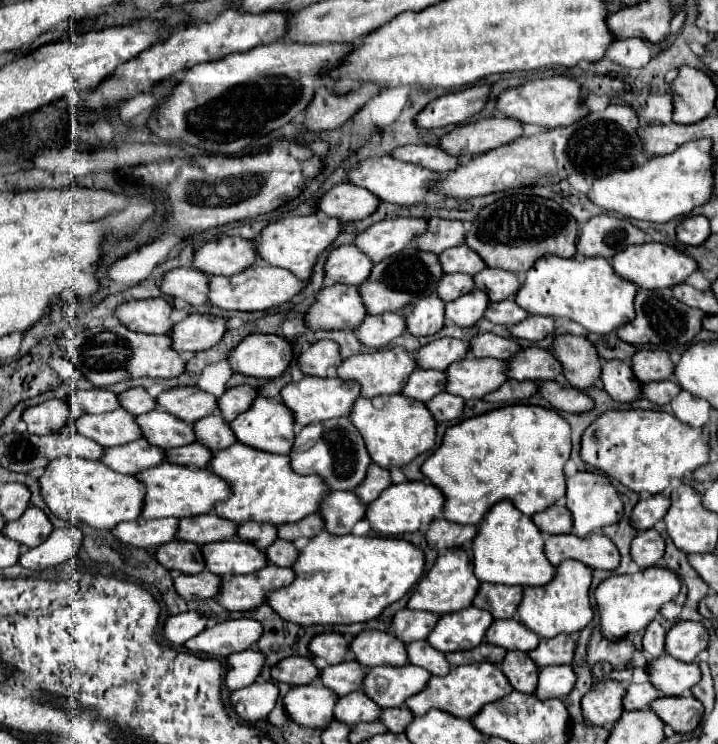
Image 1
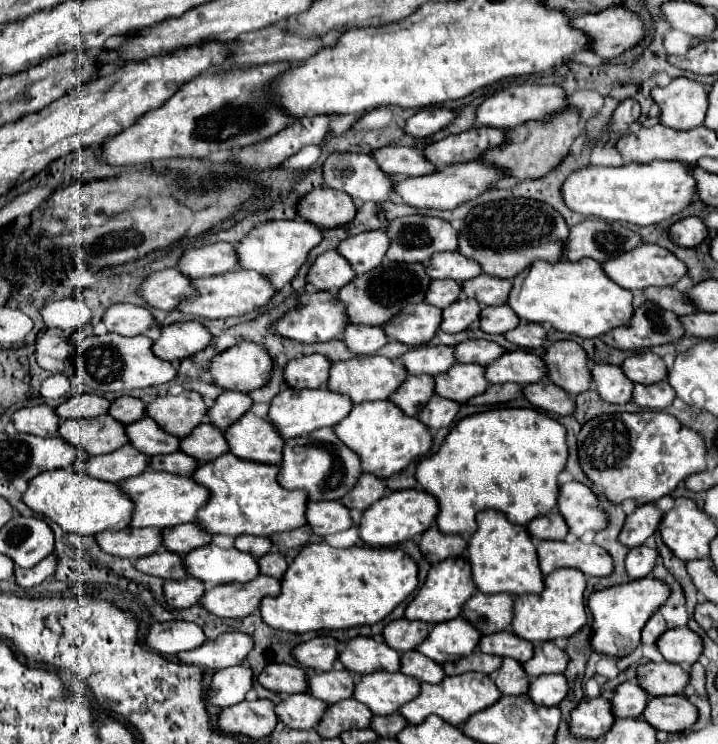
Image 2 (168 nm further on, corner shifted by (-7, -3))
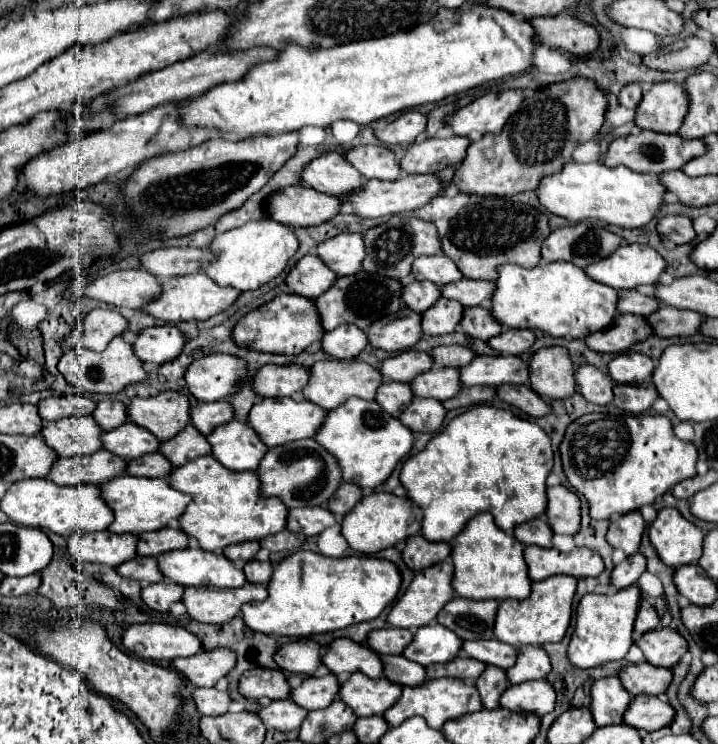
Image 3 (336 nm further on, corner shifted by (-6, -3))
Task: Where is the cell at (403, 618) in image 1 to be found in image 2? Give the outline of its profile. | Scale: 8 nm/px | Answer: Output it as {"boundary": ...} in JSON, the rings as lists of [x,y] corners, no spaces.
{"boundary":[[[398,619],[384,627],[384,643],[390,645],[394,651],[404,653],[404,651],[418,647],[418,643],[424,641],[428,631],[430,631],[430,625],[426,625],[422,621]]]}

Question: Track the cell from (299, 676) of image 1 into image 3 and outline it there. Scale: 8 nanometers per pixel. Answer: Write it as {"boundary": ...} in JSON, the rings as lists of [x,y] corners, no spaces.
{"boundary":[[[249,669],[243,673],[239,681],[239,691],[247,699],[287,699],[291,695],[291,687],[281,669]]]}

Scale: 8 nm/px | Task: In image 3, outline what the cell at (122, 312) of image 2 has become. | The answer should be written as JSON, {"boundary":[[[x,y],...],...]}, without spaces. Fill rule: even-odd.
{"boundary":[[[93,309],[75,329],[73,333],[63,341],[65,347],[87,347],[95,351],[103,351],[107,343],[121,335],[127,329],[127,319],[113,311],[113,309]],[[89,343],[103,343],[103,345],[89,345]]]}

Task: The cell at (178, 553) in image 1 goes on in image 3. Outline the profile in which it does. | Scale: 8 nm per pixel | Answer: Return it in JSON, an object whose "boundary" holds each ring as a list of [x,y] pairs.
{"boundary":[[[135,557],[131,561],[125,561],[123,565],[117,567],[117,571],[127,577],[127,579],[135,579],[135,581],[149,581],[149,583],[159,583],[165,579],[165,575],[161,573],[157,559],[155,557]]]}

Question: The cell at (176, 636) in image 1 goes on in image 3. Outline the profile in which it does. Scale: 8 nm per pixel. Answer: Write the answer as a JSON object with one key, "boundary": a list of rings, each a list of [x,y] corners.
{"boundary":[[[167,623],[131,625],[123,633],[123,645],[141,659],[173,661],[175,657],[189,657],[201,649],[201,641],[185,627]]]}

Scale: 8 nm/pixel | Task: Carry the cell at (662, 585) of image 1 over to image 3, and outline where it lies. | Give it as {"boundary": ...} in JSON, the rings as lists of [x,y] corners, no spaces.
{"boundary":[[[637,585],[607,595],[587,593],[577,605],[577,627],[569,643],[569,659],[581,669],[603,665],[605,661],[621,661],[633,645],[633,625],[639,613],[641,591]]]}

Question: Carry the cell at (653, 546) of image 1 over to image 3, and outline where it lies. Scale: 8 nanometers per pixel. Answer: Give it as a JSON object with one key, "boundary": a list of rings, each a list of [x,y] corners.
{"boundary":[[[643,553],[629,555],[625,561],[621,561],[619,565],[615,565],[615,569],[611,573],[611,583],[617,589],[625,589],[625,587],[637,583],[637,579],[645,571],[645,563],[647,563],[647,559],[645,559]]]}

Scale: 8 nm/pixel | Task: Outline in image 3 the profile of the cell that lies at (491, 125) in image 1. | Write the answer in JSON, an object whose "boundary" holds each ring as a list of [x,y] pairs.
{"boundary":[[[469,137],[425,139],[421,143],[413,143],[399,163],[405,173],[439,173],[446,167],[457,170],[465,159],[469,145]]]}

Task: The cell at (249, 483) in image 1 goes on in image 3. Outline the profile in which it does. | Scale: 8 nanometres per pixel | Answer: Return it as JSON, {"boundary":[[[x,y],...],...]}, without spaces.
{"boundary":[[[213,455],[191,461],[185,467],[175,467],[169,483],[191,495],[191,503],[179,519],[179,529],[195,537],[205,551],[221,553],[227,545],[243,541],[261,541],[267,535],[285,529],[287,507],[277,497],[261,495],[261,481],[253,471],[229,471]]]}

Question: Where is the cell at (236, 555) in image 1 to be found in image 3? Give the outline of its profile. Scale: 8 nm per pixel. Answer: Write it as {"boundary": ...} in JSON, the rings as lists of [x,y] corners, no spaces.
{"boundary":[[[177,549],[177,551],[167,551],[165,555],[159,555],[159,567],[161,573],[165,573],[165,577],[173,579],[175,583],[189,587],[217,587],[217,589],[233,589],[233,587],[243,587],[247,583],[243,569],[237,563],[231,563],[231,559],[227,559],[221,553],[209,553],[209,551],[201,551],[201,549]]]}

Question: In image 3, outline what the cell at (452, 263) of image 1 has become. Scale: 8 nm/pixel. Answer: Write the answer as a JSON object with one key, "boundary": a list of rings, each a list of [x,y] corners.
{"boundary":[[[443,253],[431,255],[431,257],[419,257],[413,263],[411,271],[417,281],[433,281],[437,285],[447,285],[447,283],[463,279],[459,267]]]}

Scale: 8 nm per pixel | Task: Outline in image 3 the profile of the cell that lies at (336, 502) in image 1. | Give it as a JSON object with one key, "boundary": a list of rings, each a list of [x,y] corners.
{"boundary":[[[297,507],[297,509],[289,509],[289,517],[287,517],[287,529],[301,533],[305,537],[319,535],[335,523],[337,517],[327,507]]]}

